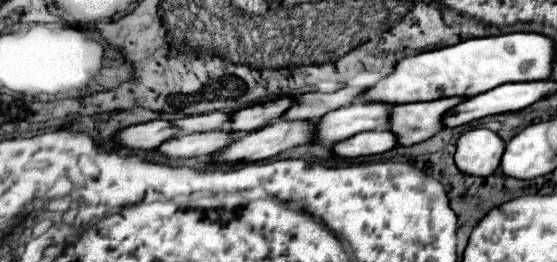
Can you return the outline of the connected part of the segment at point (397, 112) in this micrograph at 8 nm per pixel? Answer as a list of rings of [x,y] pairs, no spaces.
[[[440,98],[418,104],[398,104],[390,110],[390,130],[398,136],[400,146],[424,142],[444,130],[444,116],[464,98]]]

